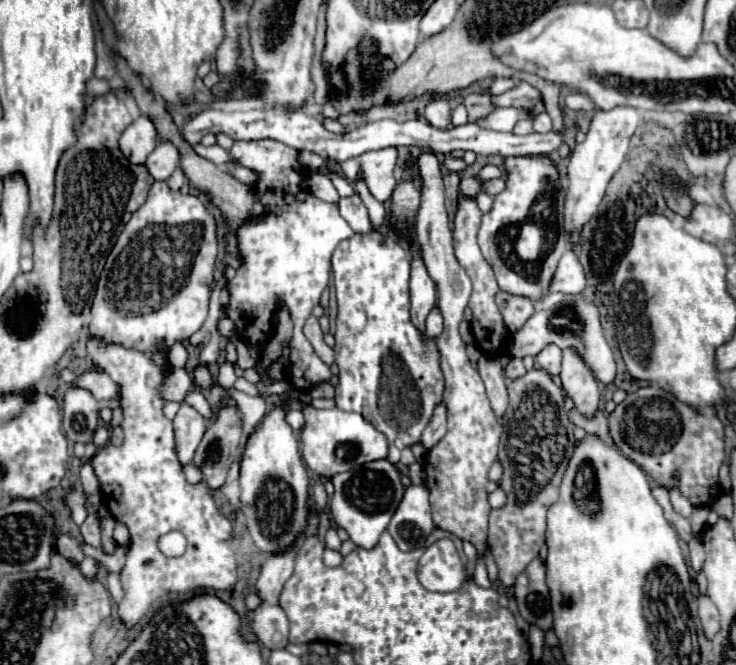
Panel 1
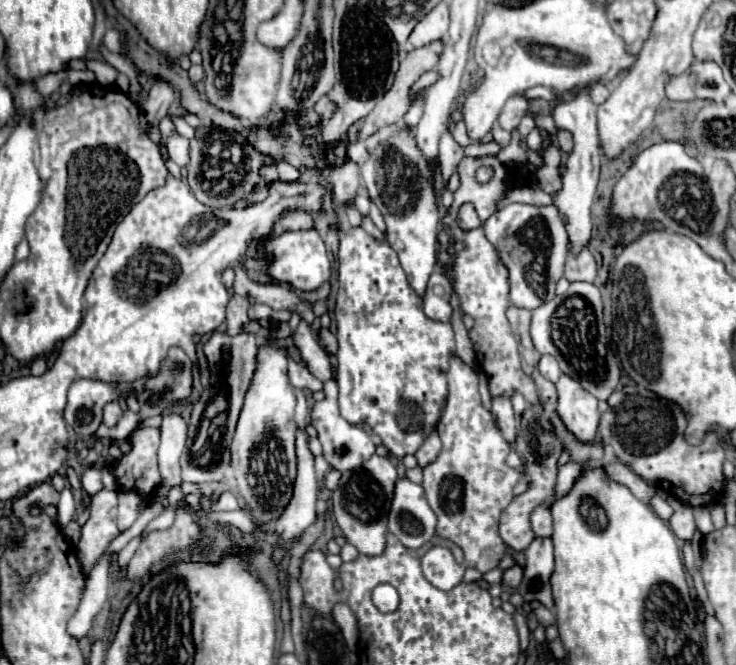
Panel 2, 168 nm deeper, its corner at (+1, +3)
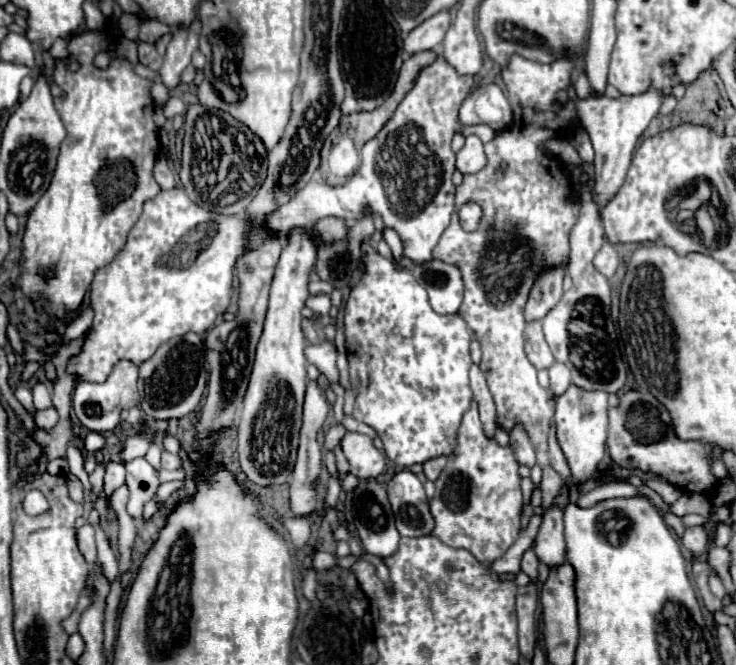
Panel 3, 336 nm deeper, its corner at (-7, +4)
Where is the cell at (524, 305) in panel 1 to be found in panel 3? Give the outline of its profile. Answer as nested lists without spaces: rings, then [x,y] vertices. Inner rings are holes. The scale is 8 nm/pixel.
[[[532,321],[526,325],[526,355],[536,369],[548,369],[554,363],[554,355],[544,341],[540,321]]]

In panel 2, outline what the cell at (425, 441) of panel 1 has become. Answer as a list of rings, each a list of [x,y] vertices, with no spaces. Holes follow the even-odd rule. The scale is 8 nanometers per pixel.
[[[434,430],[432,434],[426,436],[424,444],[422,444],[420,450],[414,454],[416,460],[418,460],[418,466],[426,466],[426,464],[430,464],[430,462],[438,456],[438,452],[440,452],[440,436],[438,436],[438,432]]]

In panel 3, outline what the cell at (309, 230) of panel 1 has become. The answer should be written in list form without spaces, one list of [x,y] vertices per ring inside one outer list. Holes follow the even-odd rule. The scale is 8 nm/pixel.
[[[322,341],[318,345],[310,345],[306,349],[306,359],[314,363],[320,373],[328,377],[330,383],[338,383],[338,369],[336,369],[336,347],[328,341]]]

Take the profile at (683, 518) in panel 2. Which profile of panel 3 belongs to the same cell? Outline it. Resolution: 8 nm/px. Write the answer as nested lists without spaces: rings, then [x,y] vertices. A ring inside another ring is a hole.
[[[690,527],[682,537],[682,545],[692,553],[692,557],[702,557],[708,549],[708,535],[704,527]]]

